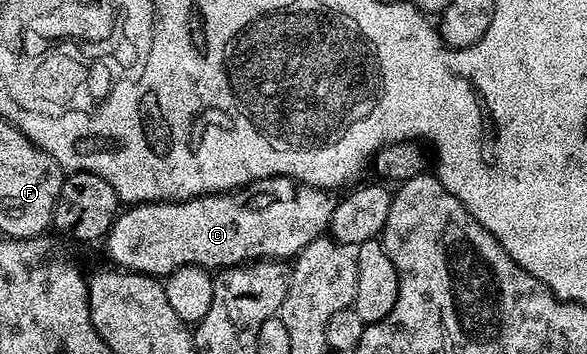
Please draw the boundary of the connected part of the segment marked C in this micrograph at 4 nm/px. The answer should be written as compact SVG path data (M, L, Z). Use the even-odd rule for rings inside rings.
M274 175L272 179L257 179L230 193L199 195L182 203L136 203L115 216L105 244L116 268L156 277L166 277L176 267L222 269L254 261L291 261L328 230L333 206L331 195L330 190L299 183L288 175Z

